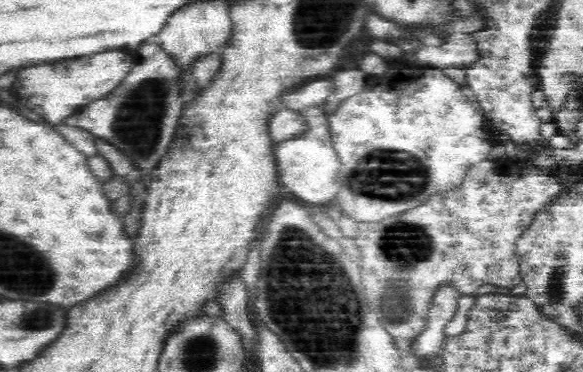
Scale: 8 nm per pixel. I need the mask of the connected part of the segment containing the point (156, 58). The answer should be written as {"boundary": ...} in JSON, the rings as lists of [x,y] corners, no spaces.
{"boundary":[[[155,40],[143,43],[139,50],[139,58],[135,58],[127,74],[109,94],[88,104],[82,111],[64,118],[60,124],[85,129],[96,137],[105,139],[109,144],[119,148],[143,169],[146,177],[155,168],[163,154],[167,153],[178,127],[182,110],[187,99],[185,95],[185,66],[177,60],[177,55],[167,52]]]}

